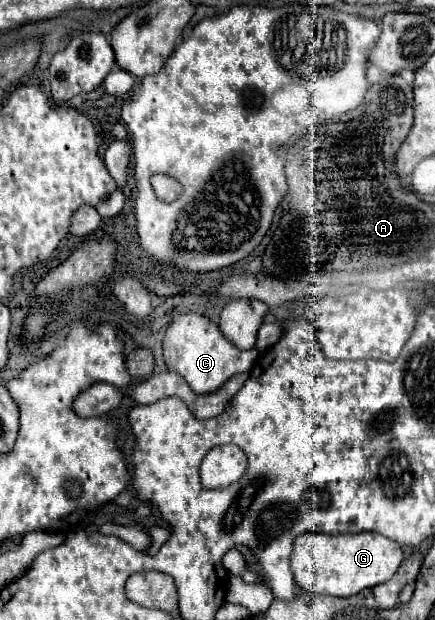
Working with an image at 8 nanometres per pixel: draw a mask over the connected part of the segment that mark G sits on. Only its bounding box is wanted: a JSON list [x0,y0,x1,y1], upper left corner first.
[292,533,404,597]

